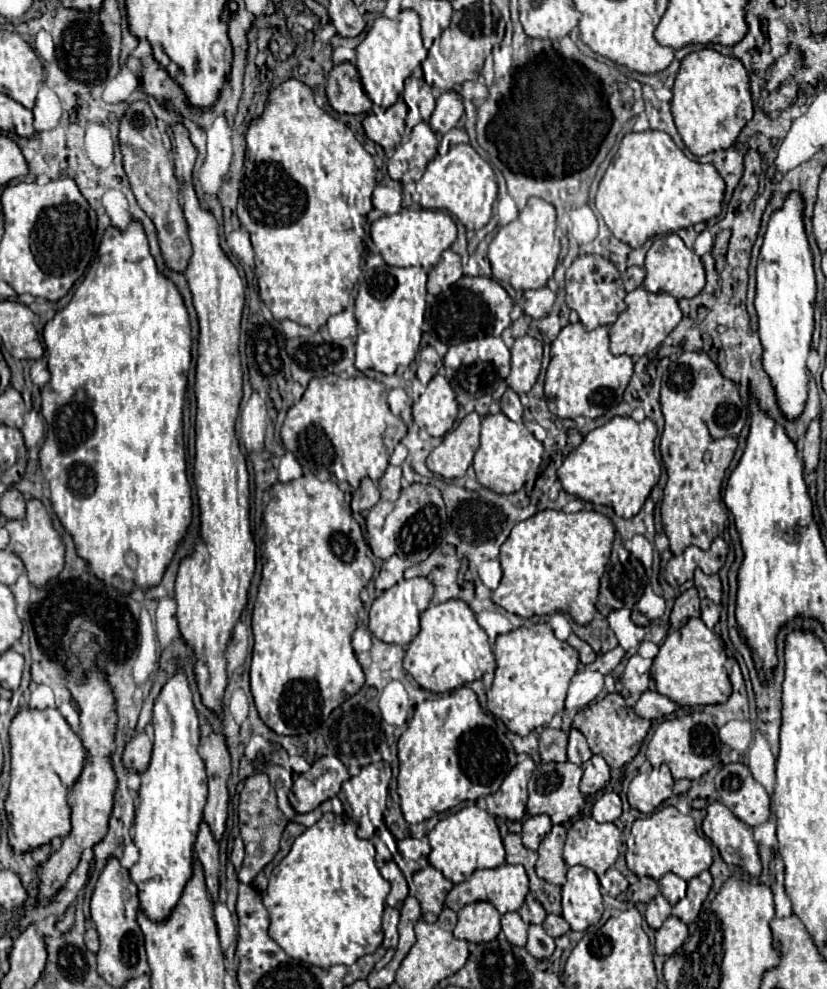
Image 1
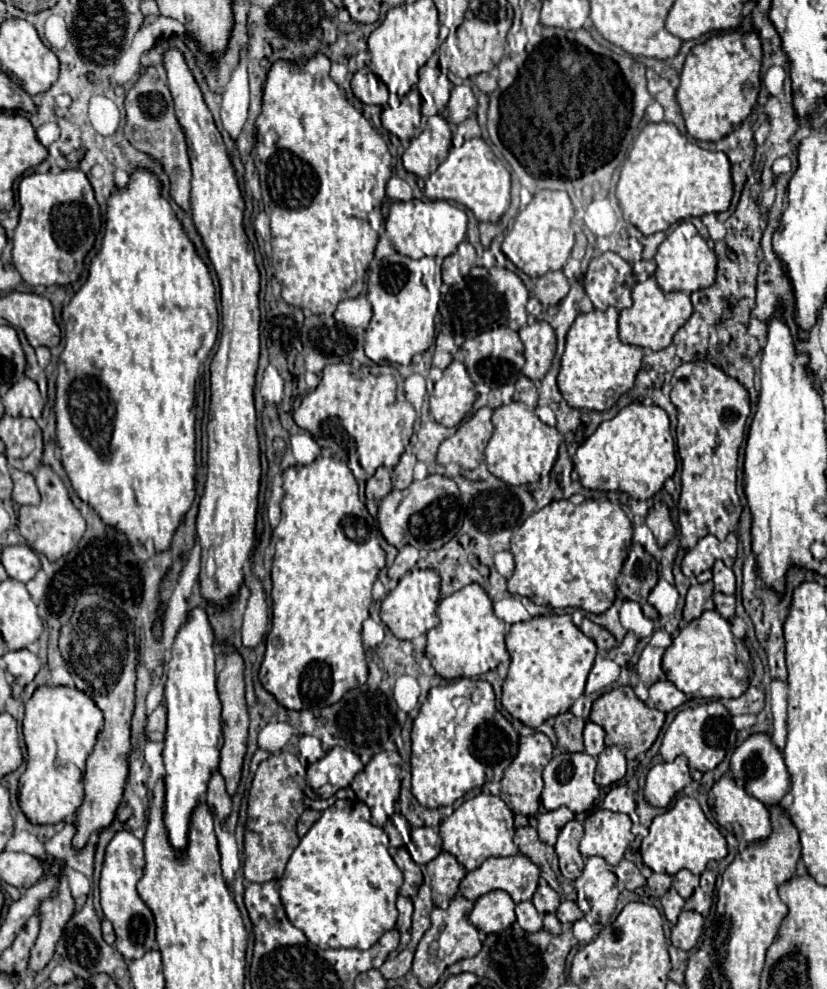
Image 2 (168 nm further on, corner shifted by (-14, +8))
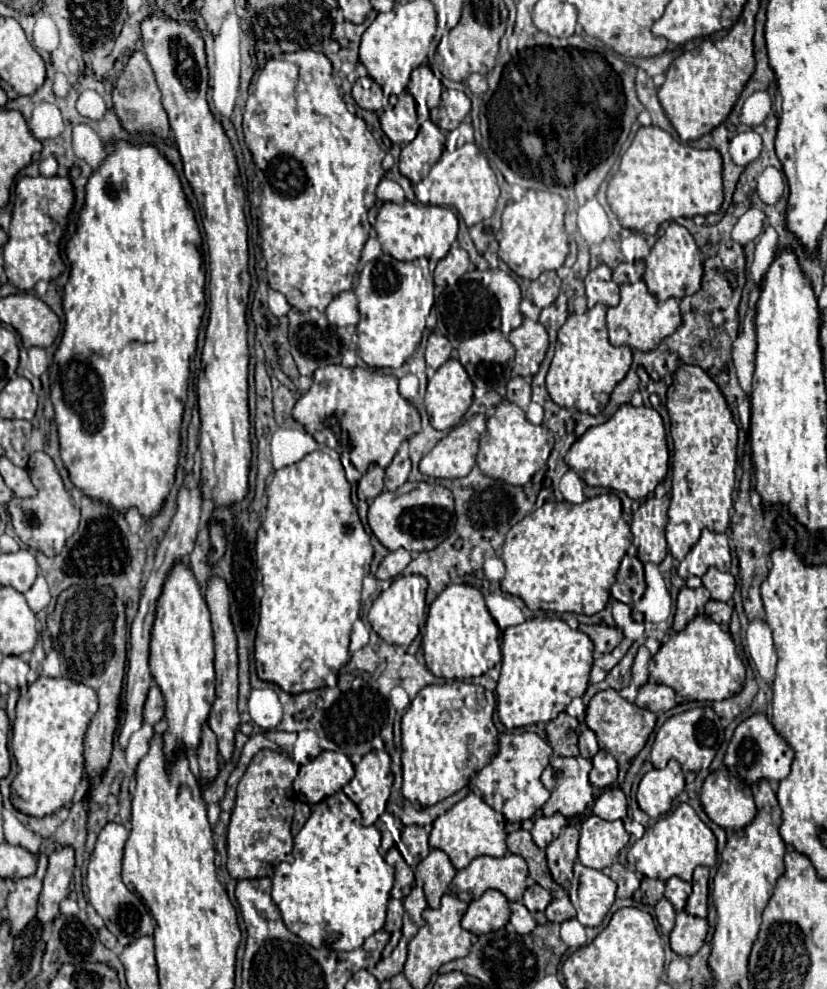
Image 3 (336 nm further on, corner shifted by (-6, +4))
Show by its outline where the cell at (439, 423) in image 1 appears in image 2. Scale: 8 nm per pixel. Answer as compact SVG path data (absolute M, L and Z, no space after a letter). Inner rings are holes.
M454 360L444 370L444 376L434 384L434 392L430 394L430 414L436 422L452 428L458 426L472 410L474 400L474 382L468 376L464 364L460 360Z

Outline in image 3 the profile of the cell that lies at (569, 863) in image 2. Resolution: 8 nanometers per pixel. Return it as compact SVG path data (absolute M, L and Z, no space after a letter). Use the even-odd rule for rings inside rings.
M564 826L560 836L552 840L546 848L547 865L552 872L552 878L564 890L568 890L572 882L572 866L578 858L576 854L578 838L580 838L580 832L576 826Z

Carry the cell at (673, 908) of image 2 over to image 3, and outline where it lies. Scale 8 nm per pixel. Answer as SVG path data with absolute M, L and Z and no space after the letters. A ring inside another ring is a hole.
M662 898L658 904L656 904L656 918L658 918L658 924L660 924L660 930L664 934L670 934L672 926L674 926L674 918L676 918L676 910L672 906L670 900Z

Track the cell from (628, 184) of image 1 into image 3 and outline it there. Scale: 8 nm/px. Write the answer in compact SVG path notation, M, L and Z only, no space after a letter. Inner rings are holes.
M648 126L640 128L624 152L618 174L608 184L608 204L622 228L642 234L656 234L664 222L680 216L708 216L720 210L722 194L722 156L714 150L696 150L672 138L670 132Z

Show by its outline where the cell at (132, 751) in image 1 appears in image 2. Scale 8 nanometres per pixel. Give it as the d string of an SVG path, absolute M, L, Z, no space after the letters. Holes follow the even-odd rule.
M162 702L150 716L148 716L148 724L146 724L146 736L150 740L162 742L166 734L166 704Z

